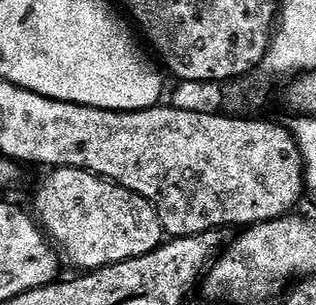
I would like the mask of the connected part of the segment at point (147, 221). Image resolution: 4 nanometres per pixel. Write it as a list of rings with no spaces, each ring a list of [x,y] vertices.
[[[56,167],[49,173],[52,174],[37,187],[31,208],[63,260],[77,265],[80,268],[77,270],[95,271],[141,257],[165,240],[155,207],[126,187],[107,181],[89,169]]]

